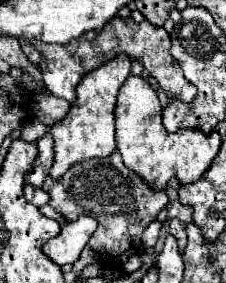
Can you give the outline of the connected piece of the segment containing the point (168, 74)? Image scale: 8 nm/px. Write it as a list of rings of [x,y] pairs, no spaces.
[[[115,16],[113,20],[109,20],[101,32],[85,32],[83,36],[75,38],[69,44],[45,44],[45,42],[33,42],[35,48],[43,54],[41,60],[41,70],[43,70],[43,82],[45,88],[57,96],[57,98],[65,98],[69,104],[75,102],[75,88],[81,82],[81,78],[85,74],[89,74],[91,70],[97,70],[99,66],[103,66],[105,62],[113,60],[119,54],[127,54],[131,60],[137,60],[145,66],[145,70],[149,72],[149,76],[159,84],[159,88],[167,94],[167,98],[171,100],[179,100],[183,104],[191,104],[193,98],[197,96],[197,88],[193,84],[189,84],[183,76],[183,70],[179,66],[179,62],[169,54],[171,48],[171,38],[165,32],[165,28],[157,28],[151,22],[143,20],[141,24],[135,24],[133,18],[121,18]]]

